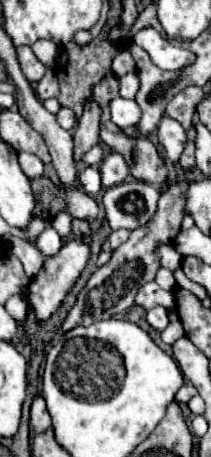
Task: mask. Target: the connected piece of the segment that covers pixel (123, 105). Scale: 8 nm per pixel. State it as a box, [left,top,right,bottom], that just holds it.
[111,98,141,128]

